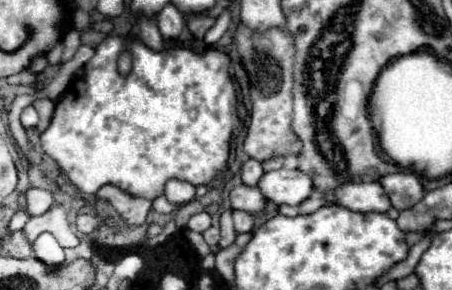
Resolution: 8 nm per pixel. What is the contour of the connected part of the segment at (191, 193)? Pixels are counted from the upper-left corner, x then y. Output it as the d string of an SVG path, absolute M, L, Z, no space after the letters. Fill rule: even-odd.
M170 179L166 183L164 189L166 199L174 205L184 205L188 201L192 201L196 197L196 187L190 185L188 181L178 181L178 179Z

